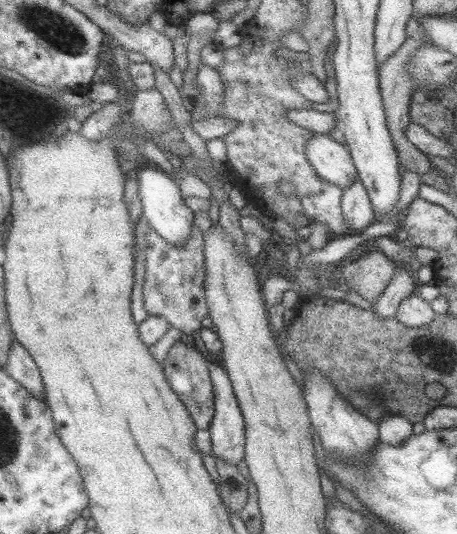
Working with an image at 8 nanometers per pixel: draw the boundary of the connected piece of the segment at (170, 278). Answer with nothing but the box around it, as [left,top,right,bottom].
[144,226,208,336]

